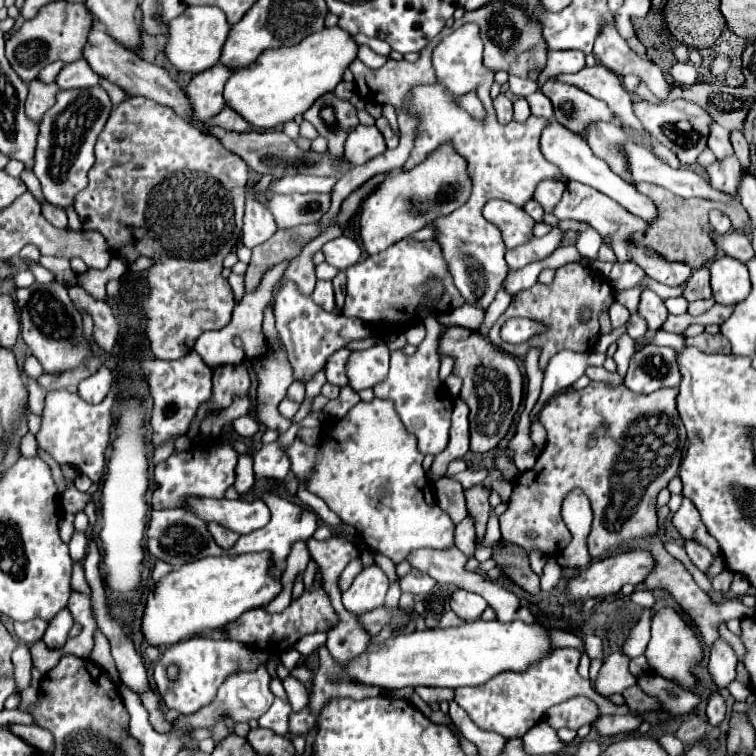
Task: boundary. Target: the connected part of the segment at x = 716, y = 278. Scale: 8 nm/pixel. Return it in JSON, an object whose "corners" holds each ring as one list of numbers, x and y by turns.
{"corners":[[728,255,710,263,710,275,714,301,720,305,742,303,752,289,746,265]]}

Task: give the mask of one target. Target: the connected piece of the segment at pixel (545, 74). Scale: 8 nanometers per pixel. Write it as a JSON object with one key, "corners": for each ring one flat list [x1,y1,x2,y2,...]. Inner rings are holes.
{"corners":[[574,49,548,51,546,67,540,73,537,82,539,89,549,78,560,75,560,73,576,73,582,67,584,67,584,53,580,51,574,51]]}

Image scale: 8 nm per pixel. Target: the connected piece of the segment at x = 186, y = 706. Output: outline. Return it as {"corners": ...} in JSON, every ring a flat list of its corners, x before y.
{"corners":[[194,635,162,651,160,661,156,663,156,669,154,669,156,691,160,693,168,709,176,709,182,715,196,713,200,707,212,703,218,687,224,683,228,675,238,671,256,671,260,665,268,665,270,659,272,659,272,653,254,651,244,643,236,643,228,639,214,641,208,635]]}

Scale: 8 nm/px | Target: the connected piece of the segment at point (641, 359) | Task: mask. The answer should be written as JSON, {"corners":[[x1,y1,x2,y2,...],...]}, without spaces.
{"corners":[[646,345,642,351,634,353,630,359,630,367,626,373,626,387,634,393,652,393,662,387,678,387,680,369,676,365,676,349]]}

